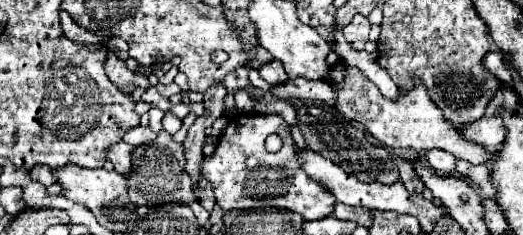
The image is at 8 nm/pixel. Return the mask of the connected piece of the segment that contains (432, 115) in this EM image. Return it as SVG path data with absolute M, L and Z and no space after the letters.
M339 63L339 71L331 71L331 81L329 85L333 87L333 91L337 93L337 111L349 119L349 121L357 121L363 123L365 129L381 141L381 145L385 147L413 147L421 153L427 153L429 149L443 149L451 155L455 155L457 159L469 161L473 165L483 165L489 163L493 159L493 153L489 153L485 147L467 141L453 125L449 125L445 121L445 117L441 115L441 109L437 105L431 103L425 87L421 87L421 83L417 83L417 87L413 91L401 93L401 99L397 103L385 99L377 87L357 69L357 67L349 67L347 63Z

